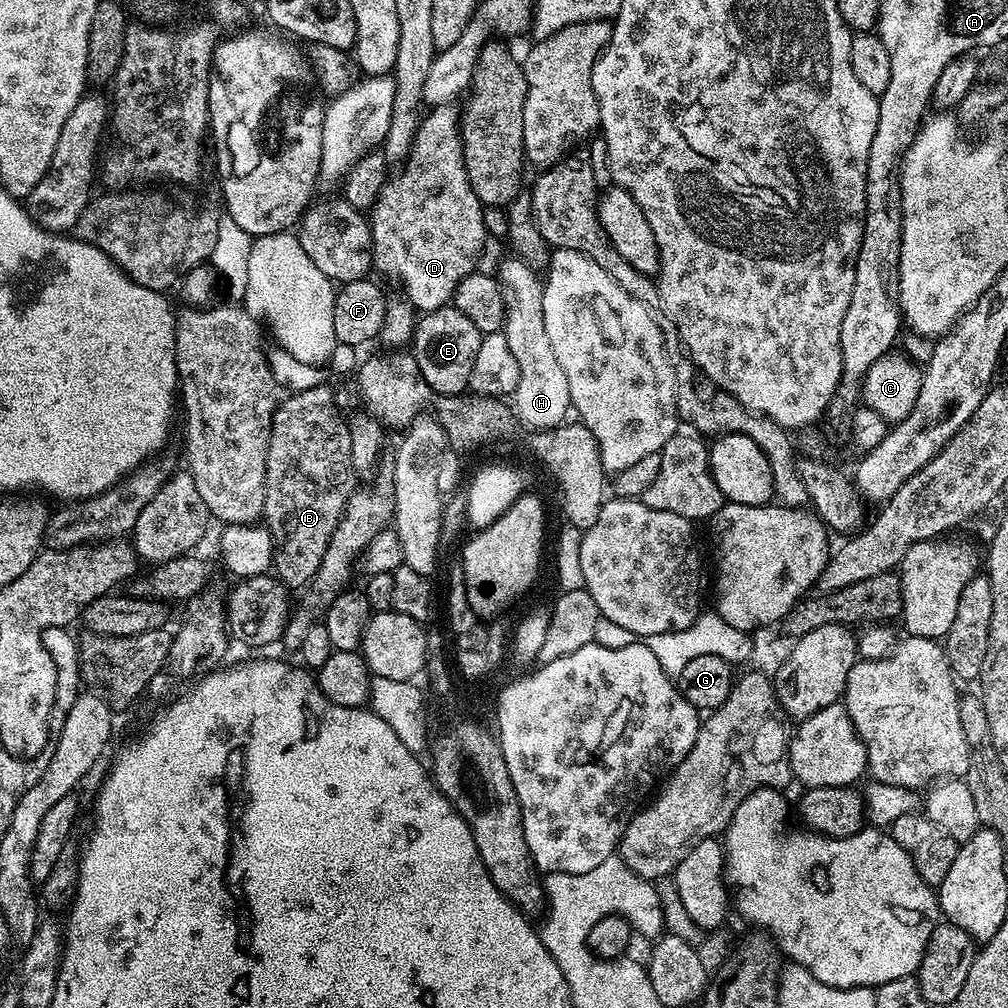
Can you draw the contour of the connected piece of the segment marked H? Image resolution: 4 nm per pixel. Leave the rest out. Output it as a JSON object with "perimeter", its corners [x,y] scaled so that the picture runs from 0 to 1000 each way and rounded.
{"perimeter":[[[507,256],[508,258],[500,258],[496,262],[496,270],[494,269],[494,281],[496,283],[496,292],[500,296],[500,324],[498,326],[502,335],[502,340],[506,343],[506,349],[510,351],[510,356],[514,359],[514,367],[517,371],[514,373],[514,383],[510,390],[510,408],[513,418],[517,422],[520,421],[524,424],[524,427],[539,427],[541,425],[554,425],[557,421],[561,420],[564,416],[565,406],[567,405],[567,396],[565,395],[565,382],[562,379],[562,371],[558,368],[558,363],[554,360],[553,353],[550,352],[550,346],[546,344],[546,335],[542,335],[542,319],[538,315],[538,292],[540,291],[539,277],[534,273],[533,267],[525,263],[522,259],[515,256]]]}

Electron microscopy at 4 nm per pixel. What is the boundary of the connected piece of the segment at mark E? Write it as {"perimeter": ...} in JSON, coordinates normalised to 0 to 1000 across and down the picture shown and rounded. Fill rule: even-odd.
{"perimeter":[[[441,304],[430,310],[420,311],[414,316],[413,328],[409,330],[407,348],[415,359],[419,375],[437,395],[449,395],[464,385],[464,376],[474,352],[478,330],[458,308]]]}

